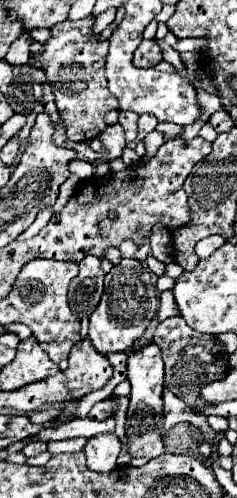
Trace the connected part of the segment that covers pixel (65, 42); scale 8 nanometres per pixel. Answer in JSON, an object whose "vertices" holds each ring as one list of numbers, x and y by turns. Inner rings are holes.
{"vertices":[[94,16,70,22,64,20,60,26,54,26,50,32,50,40,44,44,42,54,34,54,30,62,40,66,56,96,56,106,60,110,60,116,66,122,68,138,74,142,90,142,104,130,106,122,104,116,110,110,118,108,116,98,110,94,106,86,104,76,104,56,108,50,108,42,94,42,90,36,90,28,94,24]]}

